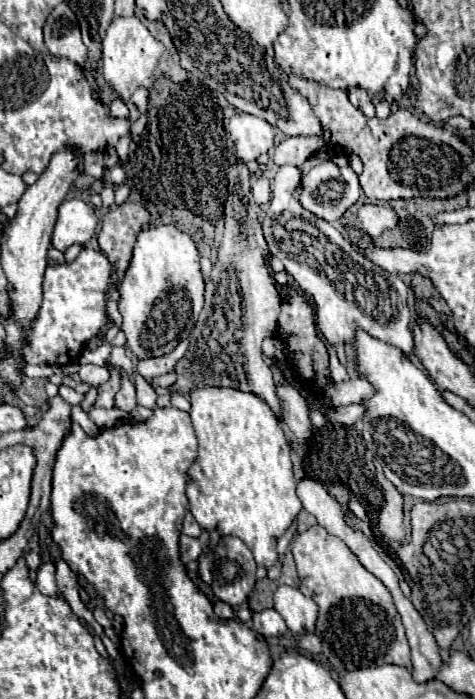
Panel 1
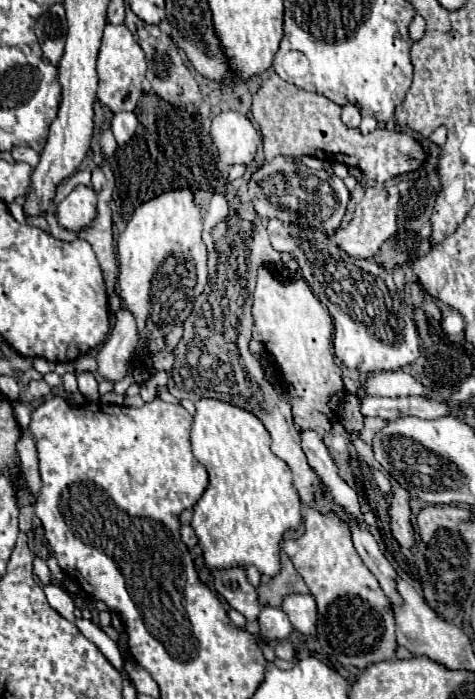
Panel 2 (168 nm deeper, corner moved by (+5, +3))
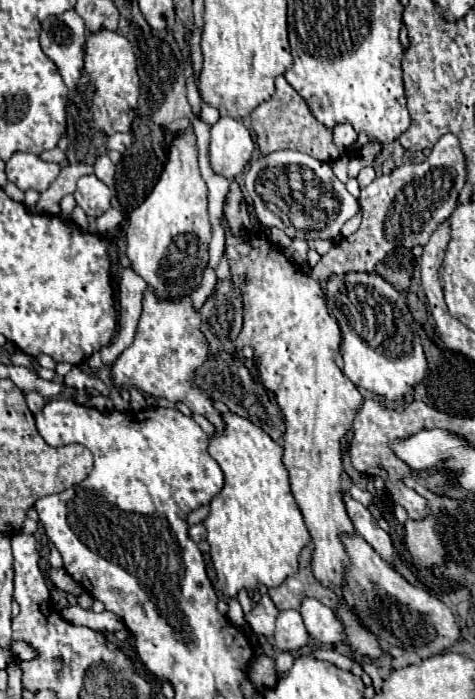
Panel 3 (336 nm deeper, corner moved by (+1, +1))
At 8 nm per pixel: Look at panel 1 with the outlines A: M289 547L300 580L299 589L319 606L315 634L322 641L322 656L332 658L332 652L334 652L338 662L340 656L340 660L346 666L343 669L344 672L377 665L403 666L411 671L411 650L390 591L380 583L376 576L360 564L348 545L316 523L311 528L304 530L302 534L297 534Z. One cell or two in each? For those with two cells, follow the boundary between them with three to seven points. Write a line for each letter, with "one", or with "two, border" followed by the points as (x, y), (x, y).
A: one

